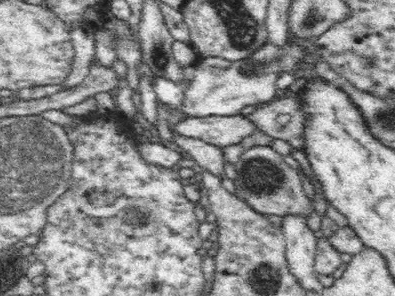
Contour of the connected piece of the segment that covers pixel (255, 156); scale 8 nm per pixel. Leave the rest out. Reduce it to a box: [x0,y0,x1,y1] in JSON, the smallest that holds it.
[233,146,314,219]

